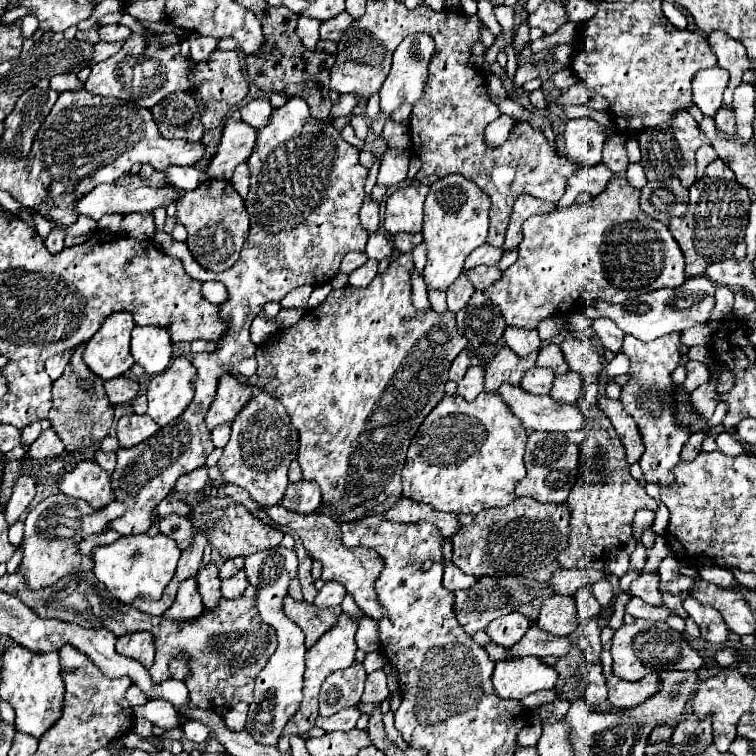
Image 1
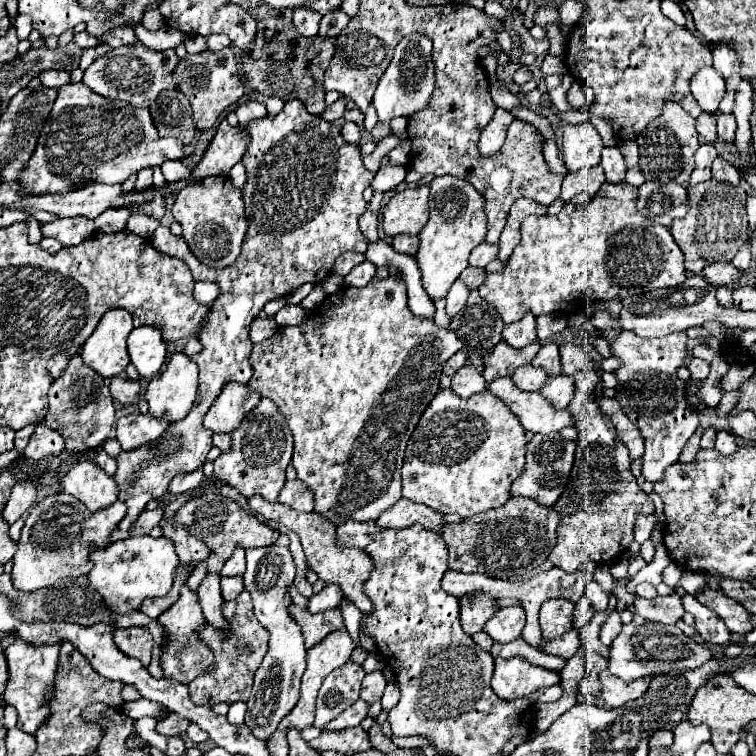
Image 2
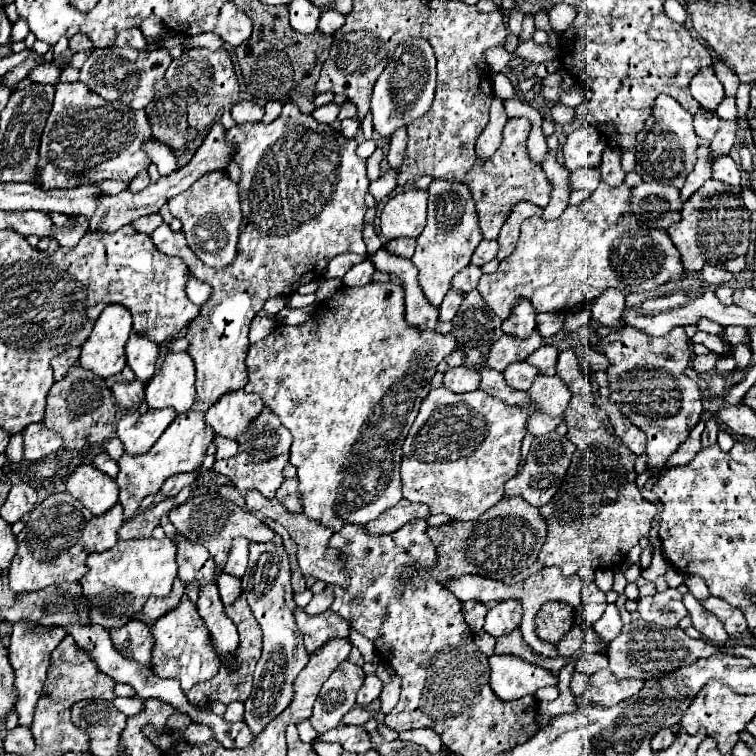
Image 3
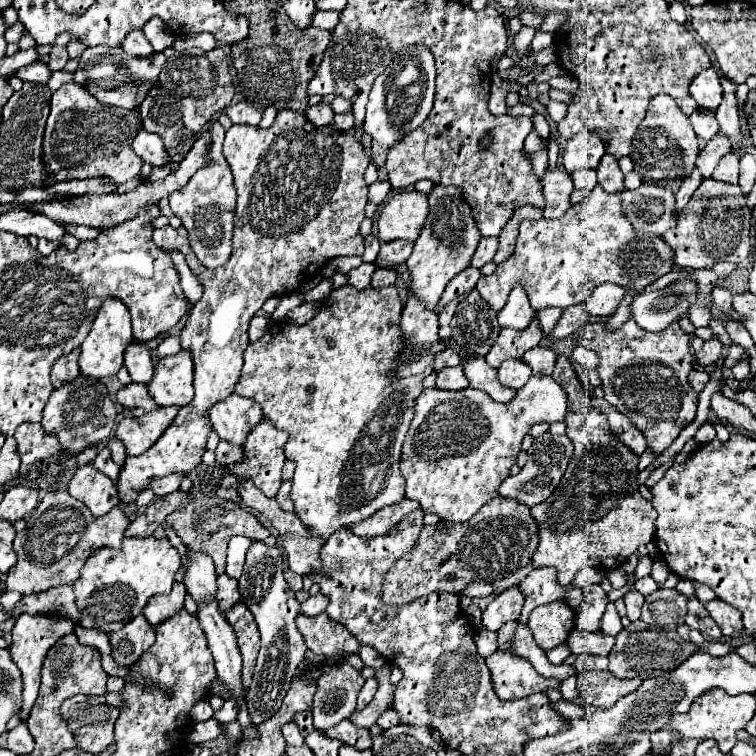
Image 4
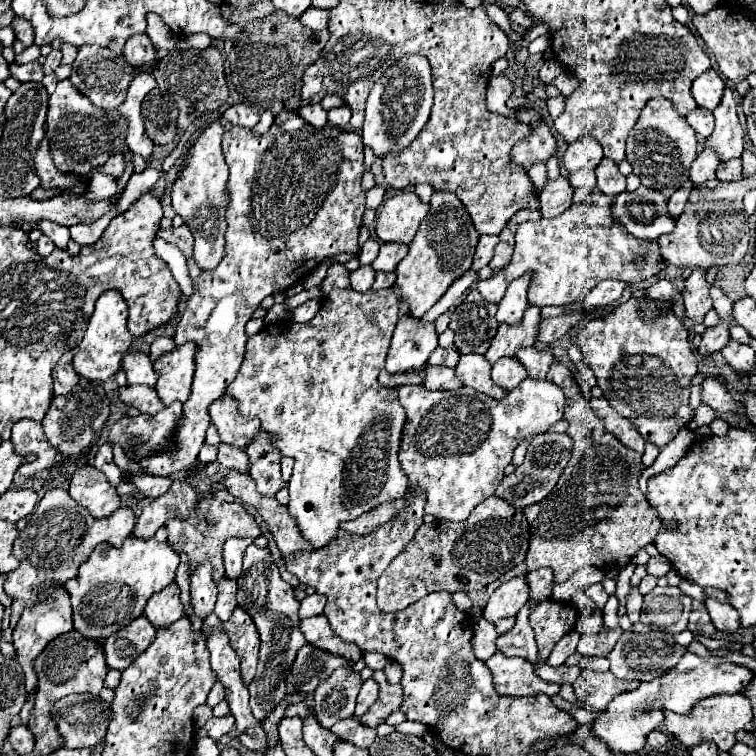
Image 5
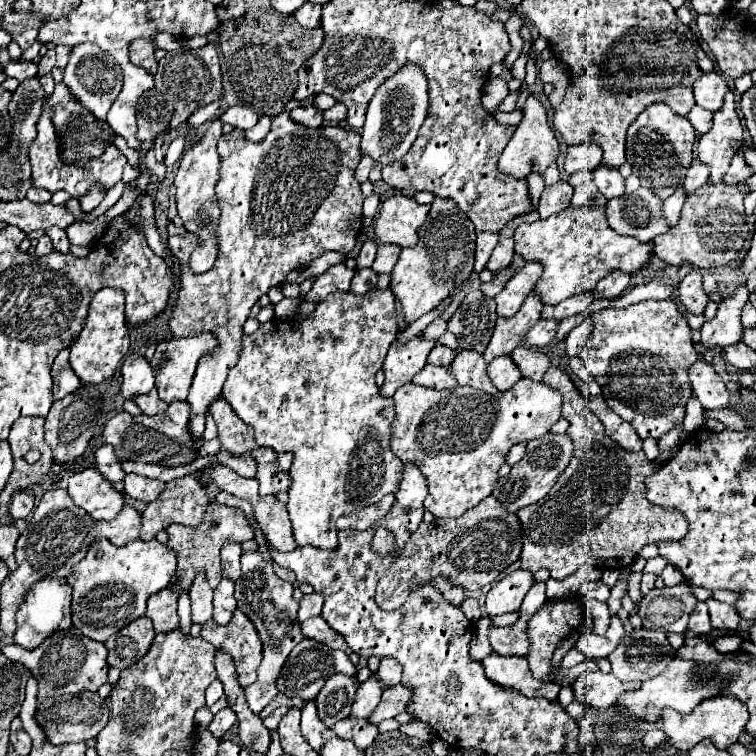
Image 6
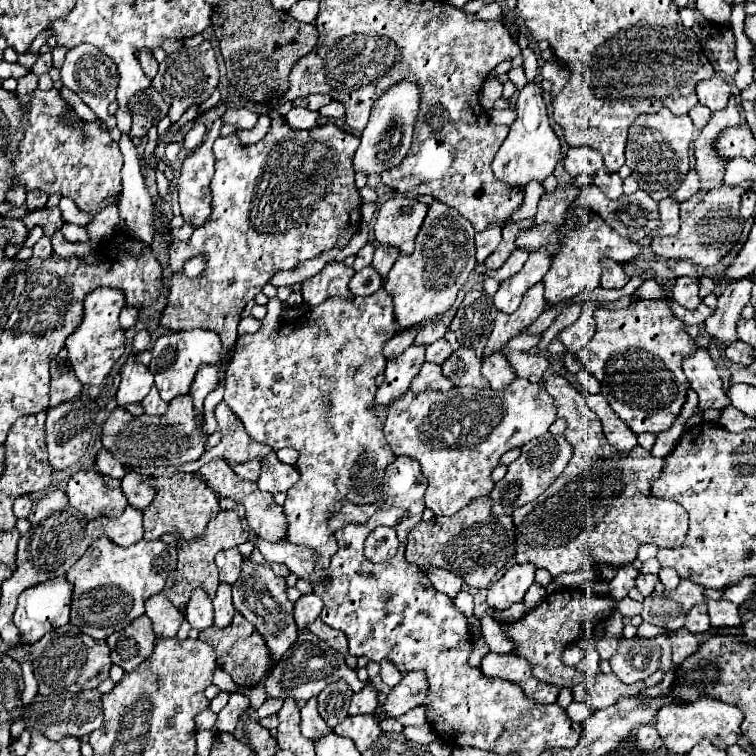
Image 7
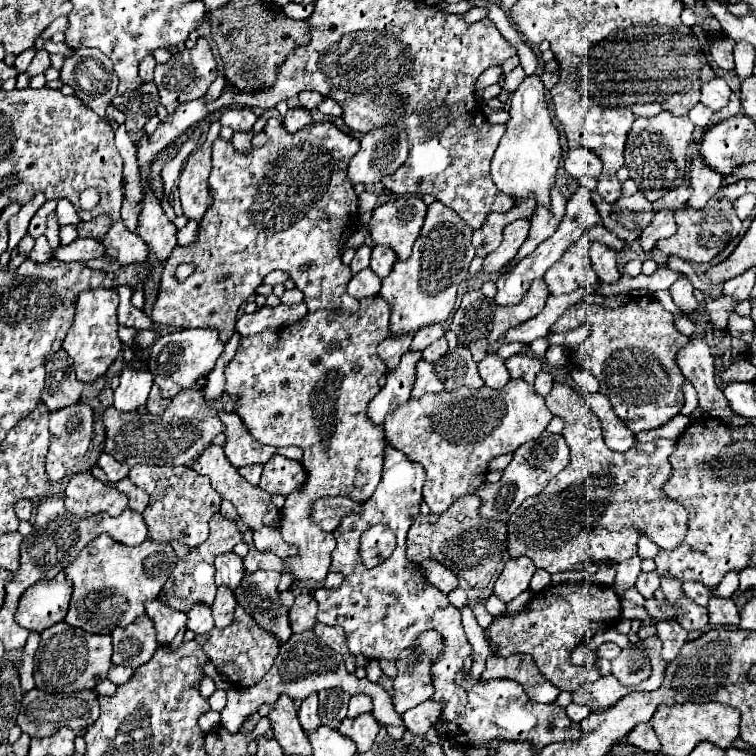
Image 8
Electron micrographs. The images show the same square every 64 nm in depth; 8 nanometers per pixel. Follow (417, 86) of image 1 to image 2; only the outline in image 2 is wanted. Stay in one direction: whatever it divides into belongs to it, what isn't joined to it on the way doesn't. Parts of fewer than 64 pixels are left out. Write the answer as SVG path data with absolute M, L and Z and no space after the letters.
M414 33L400 40L400 44L394 50L394 58L384 72L376 94L374 94L374 106L378 112L380 122L390 122L396 116L412 116L424 104L428 104L434 88L434 72L426 72L426 68L432 62L432 40L419 33Z

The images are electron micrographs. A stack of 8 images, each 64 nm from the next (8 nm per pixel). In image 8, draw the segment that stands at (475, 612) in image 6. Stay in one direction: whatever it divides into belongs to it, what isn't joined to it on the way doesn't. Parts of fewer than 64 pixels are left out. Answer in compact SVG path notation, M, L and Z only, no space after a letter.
M459 587L450 592L447 596L450 600L450 603L458 609L467 606L469 603L466 591Z

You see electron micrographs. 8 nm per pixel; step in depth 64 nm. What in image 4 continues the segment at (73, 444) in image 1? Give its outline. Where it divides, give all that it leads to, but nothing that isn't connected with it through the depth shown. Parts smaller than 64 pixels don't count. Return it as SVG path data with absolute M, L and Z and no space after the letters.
M80 374L74 382L66 382L62 388L50 394L42 418L44 430L54 434L60 440L60 446L68 452L82 452L84 448L102 442L112 434L114 422L116 422L116 408L114 402L108 398L106 386L100 380L84 374Z

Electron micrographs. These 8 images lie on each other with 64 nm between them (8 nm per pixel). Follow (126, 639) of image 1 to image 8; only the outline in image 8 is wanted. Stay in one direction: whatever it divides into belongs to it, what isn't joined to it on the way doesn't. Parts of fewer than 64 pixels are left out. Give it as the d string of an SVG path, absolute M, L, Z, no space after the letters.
M144 614L126 628L116 628L112 632L112 646L112 664L138 668L140 664L148 662L158 648L152 620Z

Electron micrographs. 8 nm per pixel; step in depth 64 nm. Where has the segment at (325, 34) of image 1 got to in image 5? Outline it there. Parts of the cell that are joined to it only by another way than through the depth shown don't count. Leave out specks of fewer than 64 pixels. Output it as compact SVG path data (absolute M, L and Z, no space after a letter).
M308 8L304 12L304 16L300 18L300 22L312 30L324 30L328 28L328 20L330 20L330 12L328 10L320 10L320 8Z

